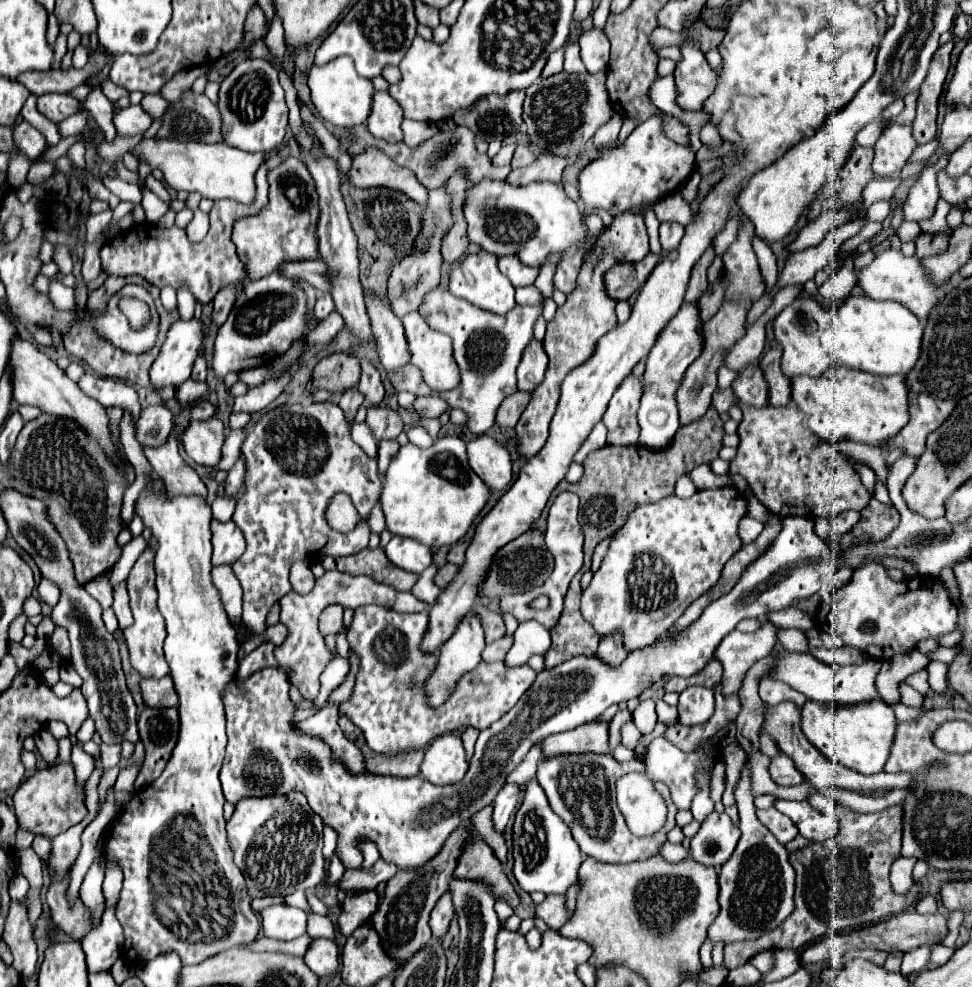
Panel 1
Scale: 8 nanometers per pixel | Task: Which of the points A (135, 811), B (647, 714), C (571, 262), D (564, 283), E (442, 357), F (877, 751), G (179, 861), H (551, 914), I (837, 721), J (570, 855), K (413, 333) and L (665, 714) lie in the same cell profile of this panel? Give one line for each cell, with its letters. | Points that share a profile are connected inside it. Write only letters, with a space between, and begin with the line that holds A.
A G
B
C D
E K
F I
H
J
L

